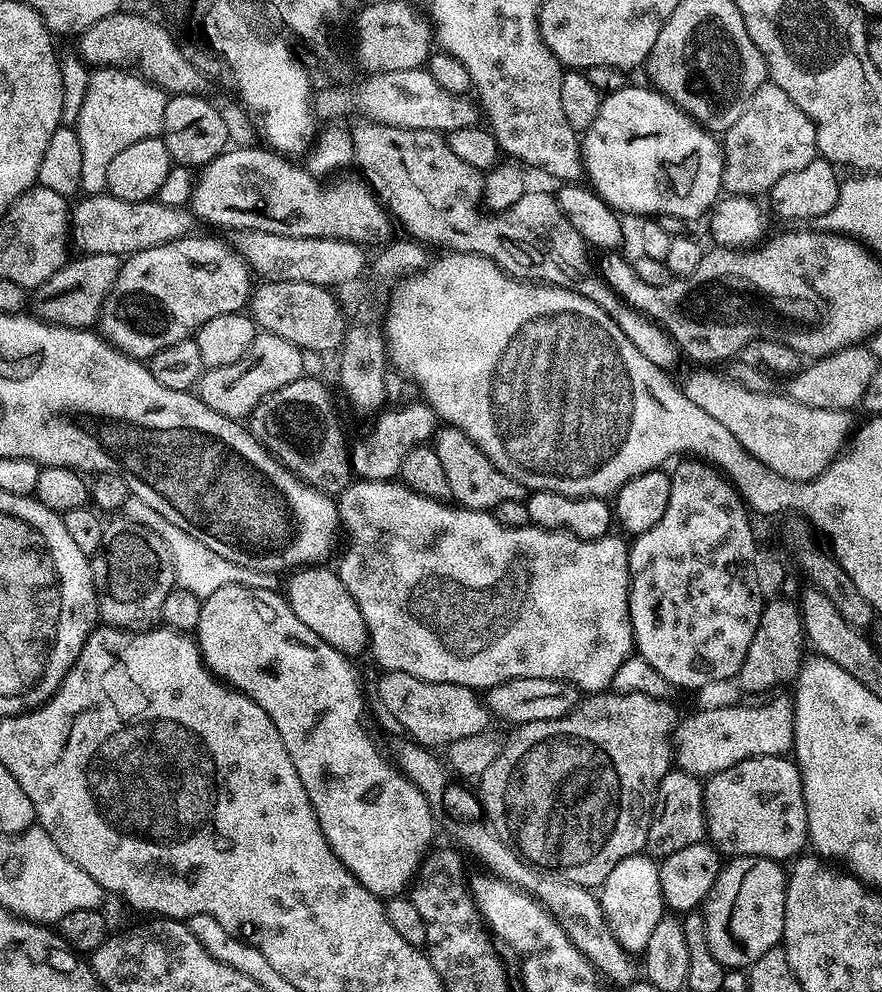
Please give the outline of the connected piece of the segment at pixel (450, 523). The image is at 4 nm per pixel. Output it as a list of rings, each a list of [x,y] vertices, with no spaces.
[[[361,480],[349,484],[346,490],[342,490],[338,497],[338,524],[348,535],[348,545],[344,548],[344,553],[340,556],[340,565],[338,571],[340,573],[340,581],[346,586],[346,590],[350,590],[350,598],[354,598],[354,602],[358,602],[358,610],[362,610],[362,618],[364,625],[368,631],[368,643],[370,645],[370,653],[381,664],[384,672],[401,672],[402,674],[414,674],[414,678],[422,678],[426,682],[446,682],[447,684],[457,684],[458,686],[466,686],[477,690],[487,690],[498,686],[507,680],[514,678],[554,678],[555,680],[565,680],[576,685],[584,694],[595,694],[611,689],[612,679],[618,666],[622,666],[622,662],[626,662],[628,656],[633,655],[634,641],[632,638],[632,623],[630,622],[630,610],[628,609],[628,550],[629,545],[623,544],[615,534],[599,536],[596,540],[583,540],[578,538],[572,532],[565,532],[562,528],[537,528],[535,524],[529,522],[526,526],[502,526],[502,522],[498,522],[498,518],[492,512],[475,512],[469,508],[462,508],[452,502],[441,502],[434,498],[426,498],[422,494],[418,494],[414,490],[410,490],[406,485],[399,482],[389,482],[387,480]]]

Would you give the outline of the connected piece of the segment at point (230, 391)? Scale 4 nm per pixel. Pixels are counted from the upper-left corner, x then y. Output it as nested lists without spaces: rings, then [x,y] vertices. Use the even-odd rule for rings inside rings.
[[[257,331],[250,342],[246,354],[238,358],[238,362],[230,362],[230,366],[218,366],[205,371],[200,377],[198,395],[210,410],[218,410],[226,418],[240,422],[252,415],[259,404],[271,392],[277,392],[282,386],[301,379],[304,372],[305,353],[294,342],[286,342],[286,338],[278,338],[278,334]]]

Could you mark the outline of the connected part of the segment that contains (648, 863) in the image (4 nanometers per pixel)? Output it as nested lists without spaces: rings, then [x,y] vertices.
[[[647,854],[622,858],[598,889],[600,905],[608,919],[610,930],[627,952],[643,953],[646,942],[650,942],[654,926],[666,915],[666,905],[660,881],[660,866]]]

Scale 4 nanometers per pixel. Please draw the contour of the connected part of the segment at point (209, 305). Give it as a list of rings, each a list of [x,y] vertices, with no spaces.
[[[189,234],[169,244],[134,252],[123,261],[120,276],[98,321],[104,339],[120,352],[141,362],[147,361],[149,356],[158,354],[158,350],[166,350],[166,346],[174,346],[174,342],[189,339],[206,322],[210,322],[210,318],[218,318],[218,314],[244,312],[249,307],[254,292],[254,276],[247,261],[231,243],[223,244],[212,236],[196,235]]]

